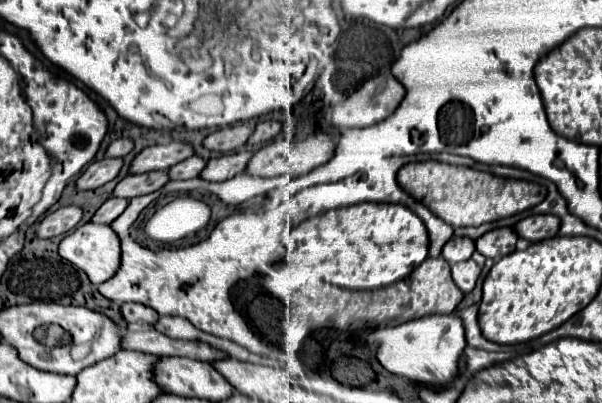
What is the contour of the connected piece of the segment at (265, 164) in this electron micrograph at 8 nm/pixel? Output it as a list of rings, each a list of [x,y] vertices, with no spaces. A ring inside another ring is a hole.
[[[317,132],[317,134],[311,134],[309,138],[305,140],[275,140],[275,142],[269,142],[265,146],[261,146],[249,160],[245,172],[247,174],[253,174],[253,176],[261,176],[261,178],[271,178],[271,176],[281,176],[281,174],[289,174],[289,176],[301,176],[301,174],[307,174],[311,172],[313,168],[325,164],[331,160],[333,156],[333,140],[329,134],[323,134],[323,132]]]

